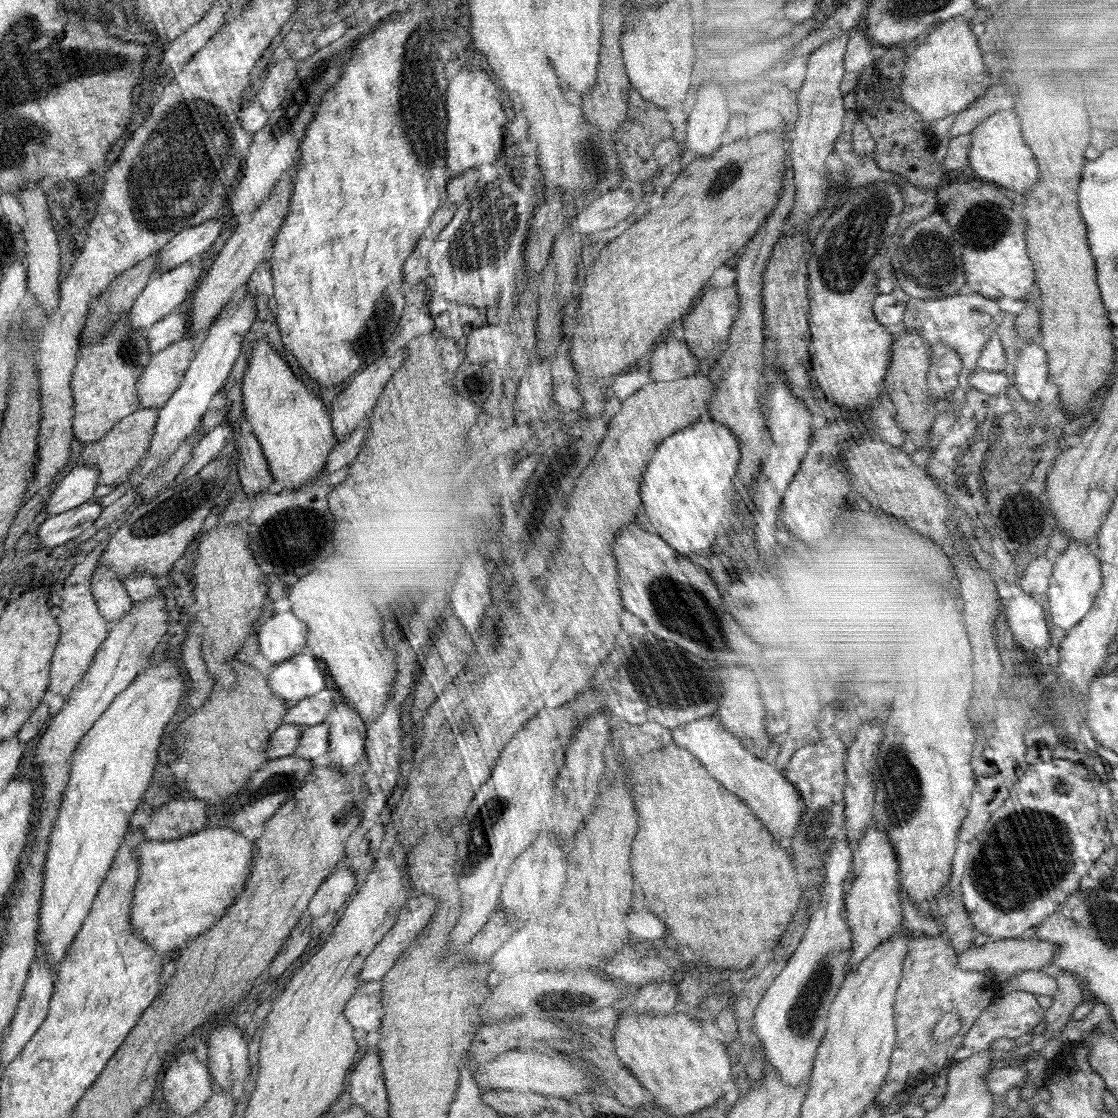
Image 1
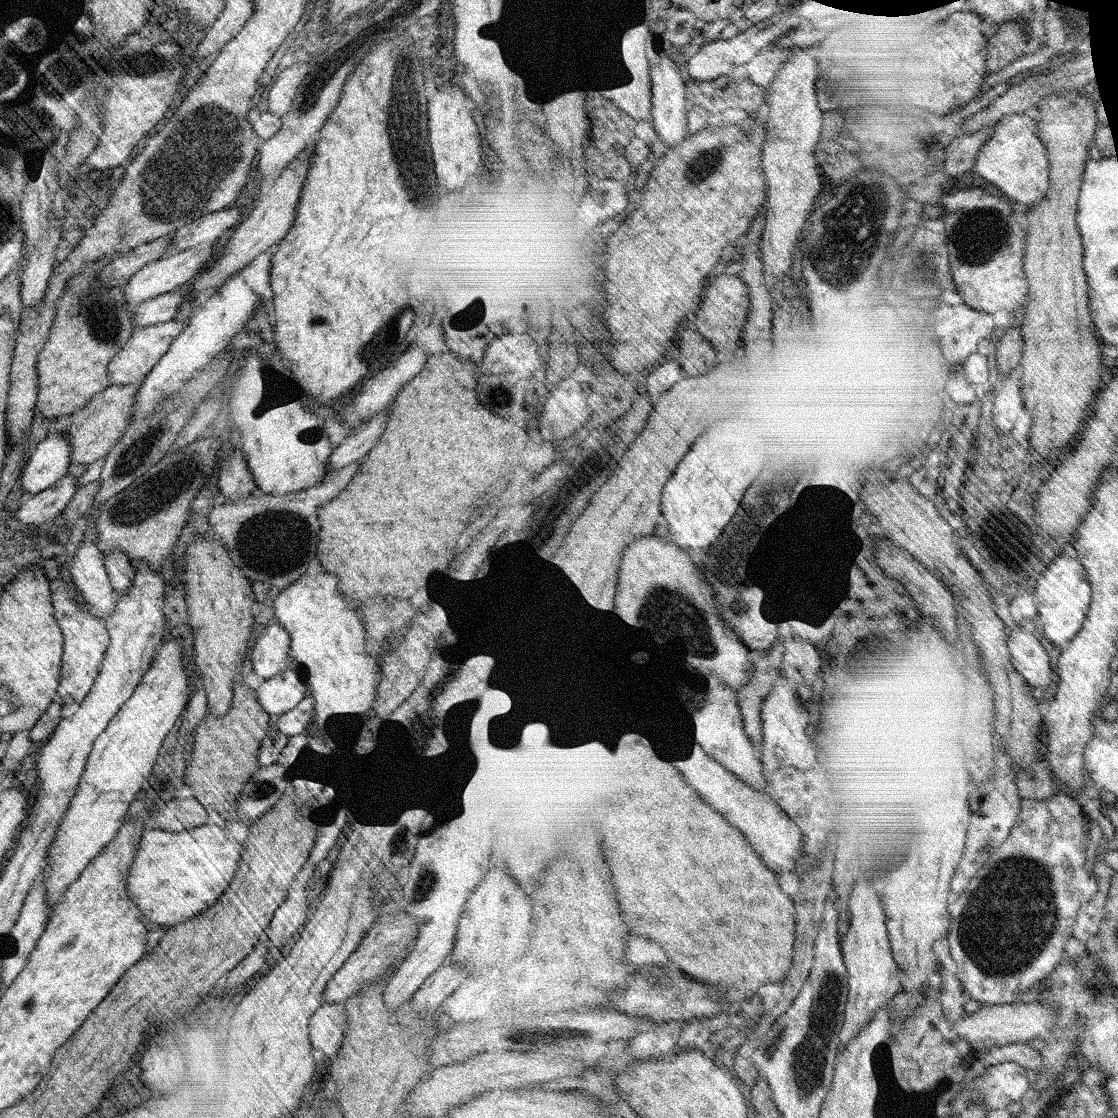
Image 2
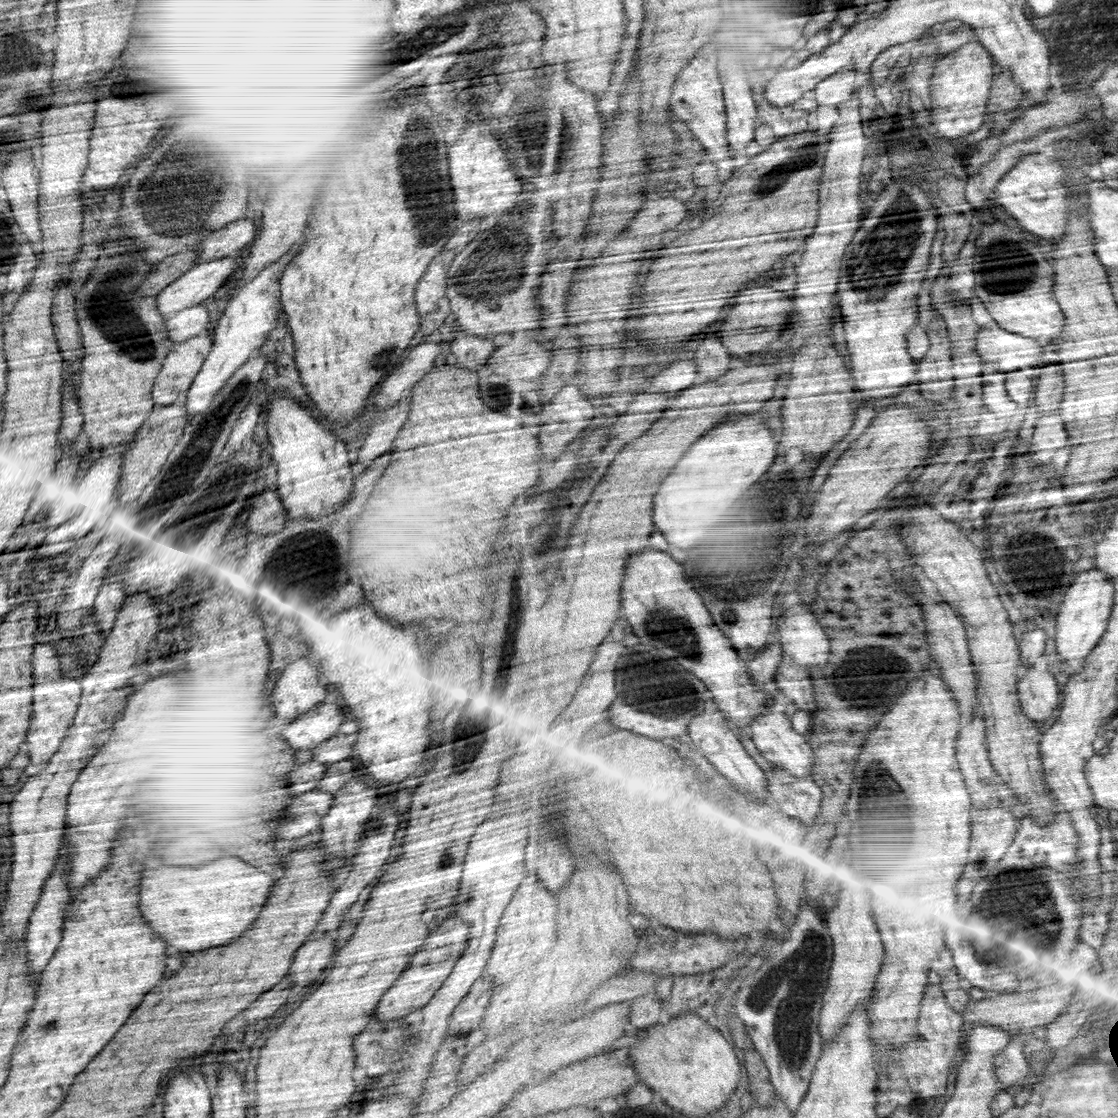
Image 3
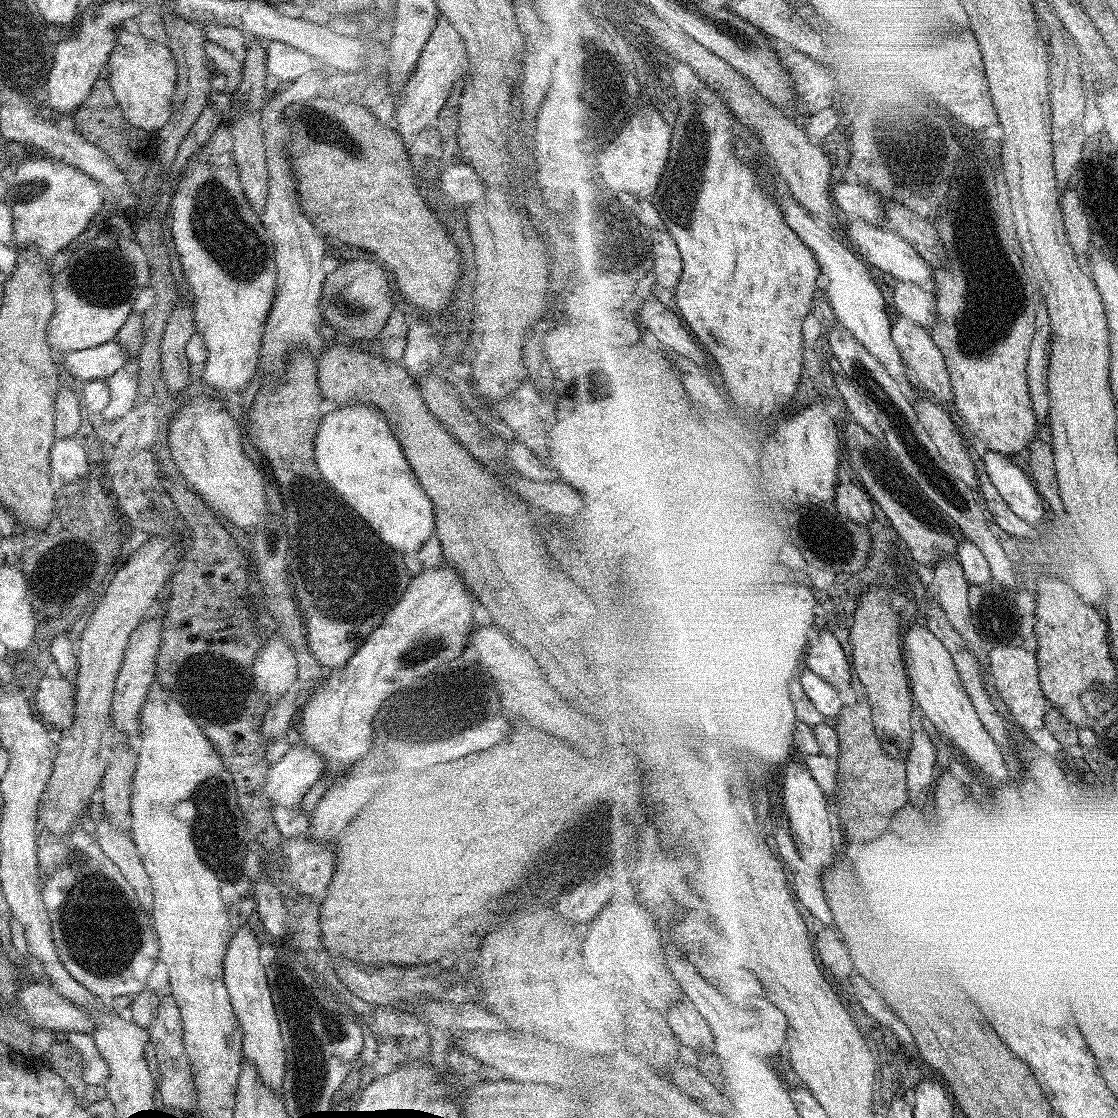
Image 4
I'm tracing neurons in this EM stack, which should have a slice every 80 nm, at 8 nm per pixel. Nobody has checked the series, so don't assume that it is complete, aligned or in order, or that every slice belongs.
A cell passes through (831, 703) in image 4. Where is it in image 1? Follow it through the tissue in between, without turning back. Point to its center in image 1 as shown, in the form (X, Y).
(298, 678)

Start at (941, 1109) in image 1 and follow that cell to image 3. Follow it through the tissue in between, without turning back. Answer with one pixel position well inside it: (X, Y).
(968, 1114)

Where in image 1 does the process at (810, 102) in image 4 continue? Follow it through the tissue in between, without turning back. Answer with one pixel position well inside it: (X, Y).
(278, 75)

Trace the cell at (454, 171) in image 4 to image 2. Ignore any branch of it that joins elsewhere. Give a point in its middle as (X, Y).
(604, 199)

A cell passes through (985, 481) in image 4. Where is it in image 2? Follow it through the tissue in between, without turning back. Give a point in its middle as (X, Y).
(38, 509)

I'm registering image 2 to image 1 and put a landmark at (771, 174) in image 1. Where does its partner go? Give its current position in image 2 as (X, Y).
(742, 173)

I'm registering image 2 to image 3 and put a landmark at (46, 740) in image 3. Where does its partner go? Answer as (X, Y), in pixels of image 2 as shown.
(78, 687)

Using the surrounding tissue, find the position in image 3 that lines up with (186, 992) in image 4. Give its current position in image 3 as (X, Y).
(919, 980)

